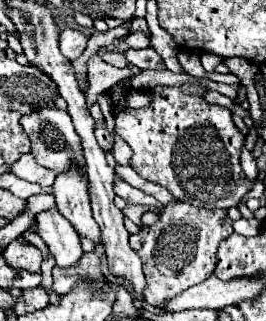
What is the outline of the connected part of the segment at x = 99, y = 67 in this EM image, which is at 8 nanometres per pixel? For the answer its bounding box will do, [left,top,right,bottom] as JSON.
[85,55,141,109]

